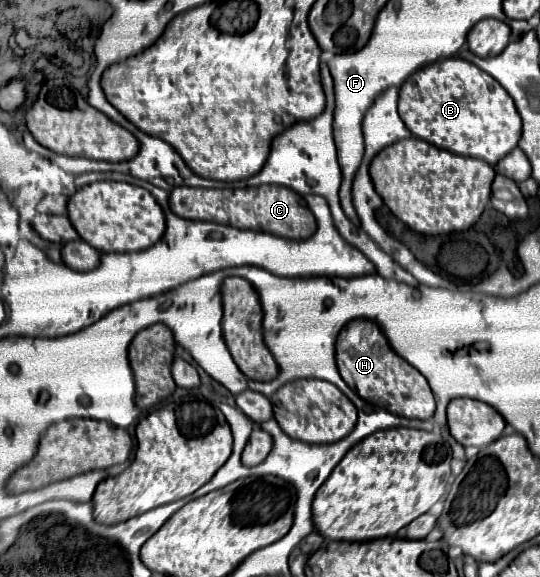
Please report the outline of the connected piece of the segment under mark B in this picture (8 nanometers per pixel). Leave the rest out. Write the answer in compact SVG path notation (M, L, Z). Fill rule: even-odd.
M457 57L435 61L419 69L419 73L411 75L399 89L399 115L415 137L457 155L483 159L489 165L495 165L509 151L513 151L521 139L521 117L509 93L491 75L483 73L473 63Z

